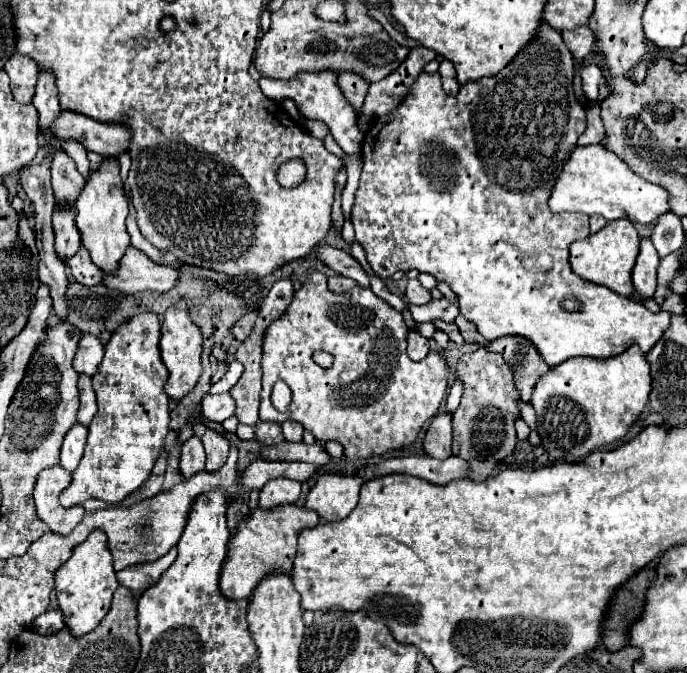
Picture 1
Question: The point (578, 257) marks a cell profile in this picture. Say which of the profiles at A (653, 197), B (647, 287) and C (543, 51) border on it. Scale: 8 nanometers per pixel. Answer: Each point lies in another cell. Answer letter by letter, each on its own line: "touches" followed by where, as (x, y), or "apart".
A: touches (621, 218)
B: touches (633, 267)
C: touches (586, 279)

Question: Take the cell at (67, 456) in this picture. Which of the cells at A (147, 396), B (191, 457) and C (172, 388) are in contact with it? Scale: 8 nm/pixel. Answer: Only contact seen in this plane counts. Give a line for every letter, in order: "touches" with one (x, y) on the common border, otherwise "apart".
A: touches (83, 449)
B: apart
C: apart

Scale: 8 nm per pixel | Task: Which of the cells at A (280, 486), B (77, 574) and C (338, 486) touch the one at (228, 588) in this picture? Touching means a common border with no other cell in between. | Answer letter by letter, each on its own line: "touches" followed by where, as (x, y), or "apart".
A: touches (276, 505)
B: apart
C: touches (313, 511)

